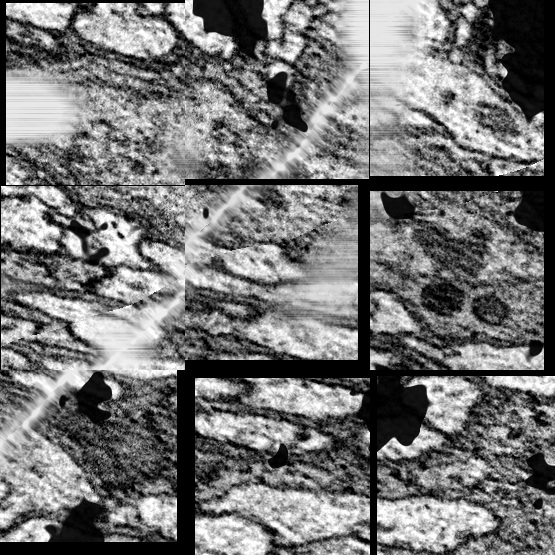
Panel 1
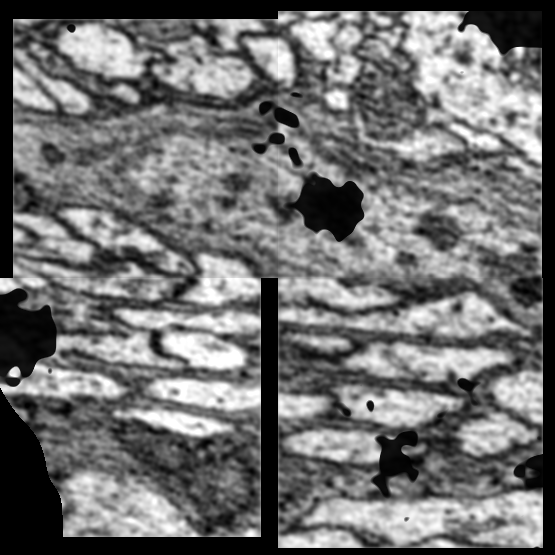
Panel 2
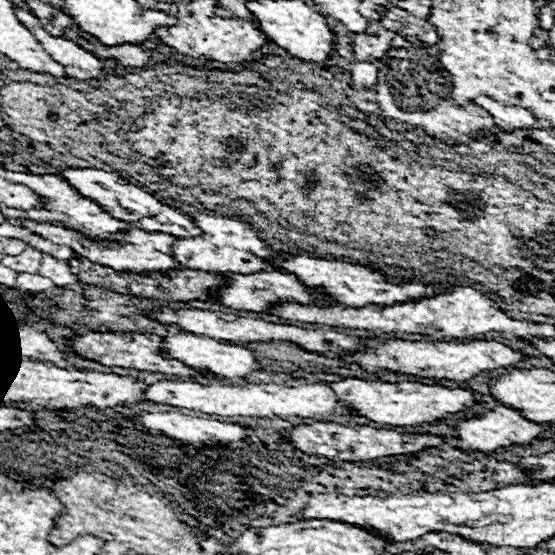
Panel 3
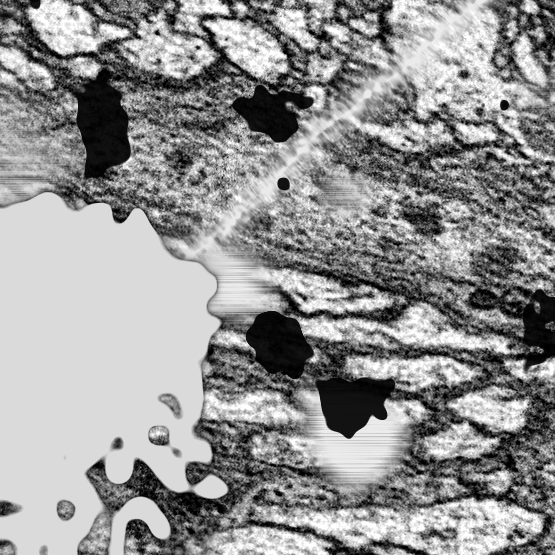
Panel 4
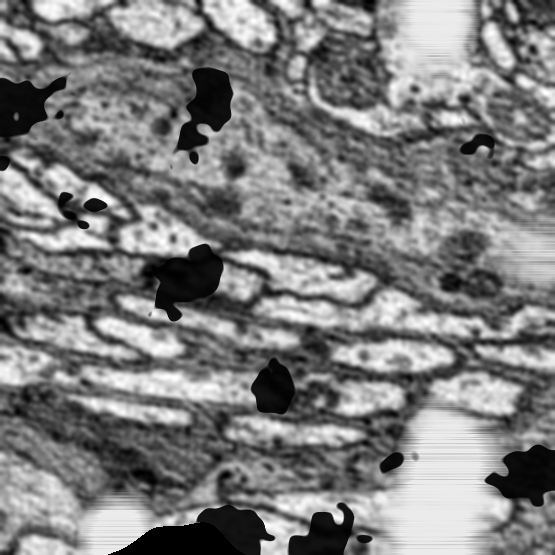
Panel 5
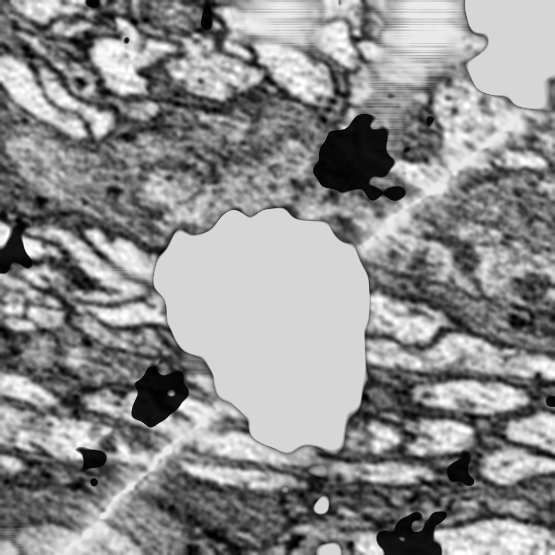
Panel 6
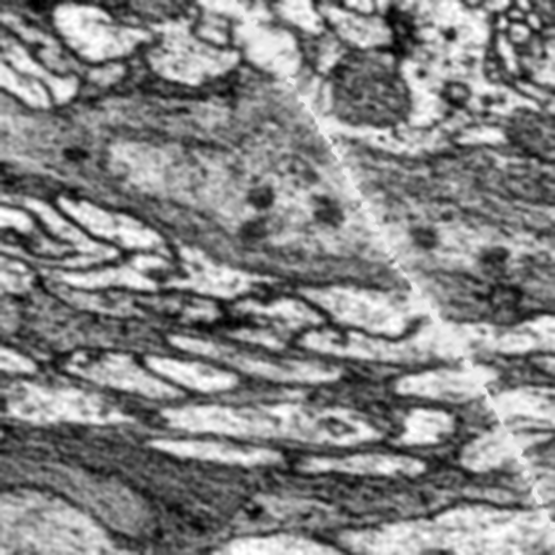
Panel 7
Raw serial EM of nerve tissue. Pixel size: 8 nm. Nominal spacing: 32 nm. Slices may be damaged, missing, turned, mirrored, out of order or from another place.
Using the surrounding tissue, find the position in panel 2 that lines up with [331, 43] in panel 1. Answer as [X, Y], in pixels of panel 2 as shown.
[386, 61]

